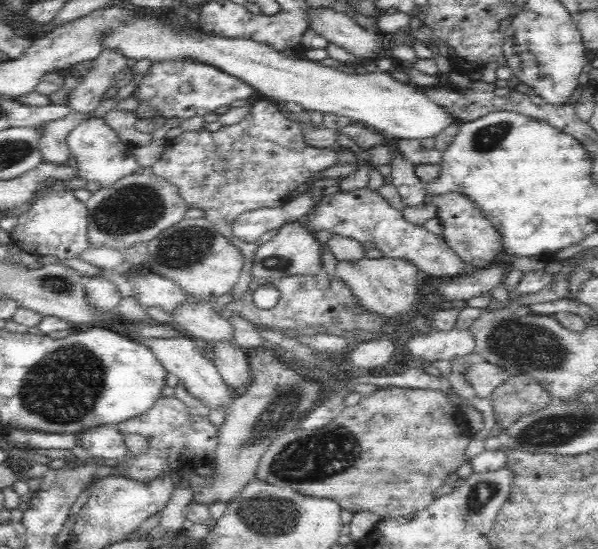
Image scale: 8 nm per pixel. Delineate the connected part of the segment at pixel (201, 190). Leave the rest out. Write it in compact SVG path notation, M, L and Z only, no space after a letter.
M268 98L259 100L253 104L247 115L237 124L227 128L221 128L217 132L201 128L198 131L185 132L167 141L161 154L161 158L152 166L155 176L165 179L179 189L183 200L187 201L190 208L204 208L206 219L214 227L215 232L227 237L227 240L241 251L243 255L243 266L234 288L229 292L233 302L239 302L247 297L253 288L255 280L251 270L251 260L257 250L257 246L263 242L269 242L277 234L277 230L267 230L253 242L243 242L237 239L231 232L231 222L239 214L249 212L255 208L269 208L285 203L290 197L289 194L302 182L310 181L315 174L326 168L339 164L358 164L358 156L348 148L333 150L332 148L315 148L303 141L301 127L295 121L283 117L279 112L279 103Z

